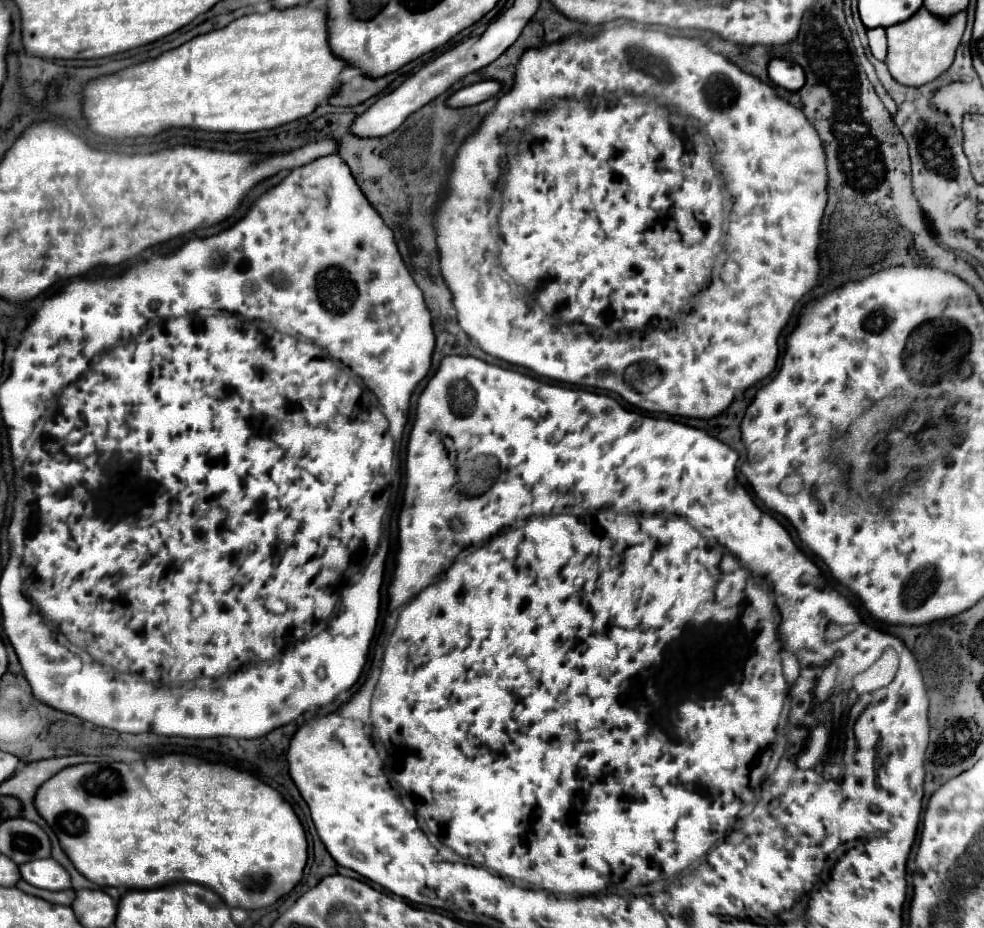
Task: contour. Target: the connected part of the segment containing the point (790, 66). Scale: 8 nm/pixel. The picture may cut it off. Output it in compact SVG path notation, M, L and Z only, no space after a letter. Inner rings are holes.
M773 58L769 62L769 78L775 86L785 90L799 90L805 84L803 68L787 58Z

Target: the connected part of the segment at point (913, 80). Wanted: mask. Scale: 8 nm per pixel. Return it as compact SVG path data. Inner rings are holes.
M919 8L909 20L889 26L887 40L889 40L889 54L887 54L887 68L891 76L903 86L923 86L943 74L955 58L955 50L965 30L965 12L953 16L949 22L931 16L925 8Z

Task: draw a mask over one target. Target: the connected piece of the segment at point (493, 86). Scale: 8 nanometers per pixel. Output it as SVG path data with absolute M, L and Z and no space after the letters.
M485 80L485 82L477 82L477 84L471 84L471 86L465 86L457 92L453 92L449 98L447 98L447 104L451 108L465 108L465 106L473 106L473 104L479 104L491 96L495 96L499 92L499 82L495 80Z

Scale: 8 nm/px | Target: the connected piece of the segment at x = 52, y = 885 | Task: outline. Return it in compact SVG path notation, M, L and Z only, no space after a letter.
M53 858L33 860L27 864L21 864L19 872L21 872L21 878L25 882L29 882L31 886L37 886L37 888L45 888L45 890L67 890L67 888L71 888L69 874Z

